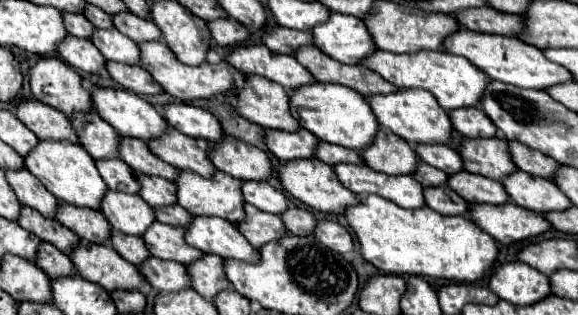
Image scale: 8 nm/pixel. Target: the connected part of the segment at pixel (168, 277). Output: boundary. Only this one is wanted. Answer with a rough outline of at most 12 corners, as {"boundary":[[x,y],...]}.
{"boundary":[[149,258],[139,266],[157,292],[191,288],[187,268]]}

